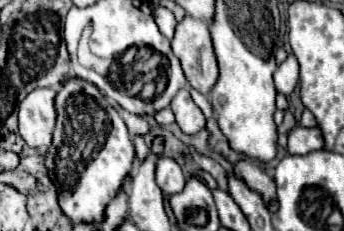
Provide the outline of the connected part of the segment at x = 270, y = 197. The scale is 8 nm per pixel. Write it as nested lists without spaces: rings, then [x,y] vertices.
[[[240,160],[234,164],[233,170],[237,176],[245,180],[245,184],[251,190],[261,195],[269,212],[275,212],[279,208],[276,198],[276,184],[267,176],[264,169],[259,165],[251,164],[249,160]]]

